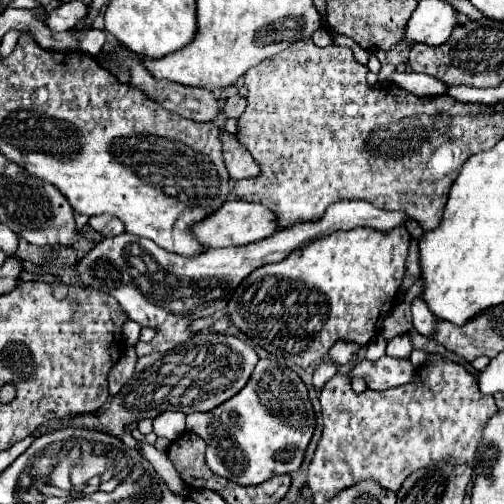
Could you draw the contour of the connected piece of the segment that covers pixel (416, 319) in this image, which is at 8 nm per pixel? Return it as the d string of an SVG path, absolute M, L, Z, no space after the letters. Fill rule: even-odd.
M416 298L411 304L412 322L414 328L423 336L432 338L436 331L435 317L426 303Z

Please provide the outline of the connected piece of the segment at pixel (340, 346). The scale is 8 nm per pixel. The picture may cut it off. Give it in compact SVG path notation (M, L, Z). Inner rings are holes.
M336 342L330 350L330 360L334 360L336 364L348 364L350 362L350 354L356 354L360 348L354 346L354 342Z

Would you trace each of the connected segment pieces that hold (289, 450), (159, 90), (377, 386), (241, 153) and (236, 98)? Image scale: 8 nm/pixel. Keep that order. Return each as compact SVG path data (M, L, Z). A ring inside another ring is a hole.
M262 358L258 360L256 370L242 392L238 392L234 398L230 398L230 402L224 402L222 406L210 412L188 414L186 428L204 438L206 462L214 474L224 476L242 486L258 486L270 480L272 476L290 474L302 466L306 448L314 436L316 414L314 414L308 390L300 380L300 376L292 368L280 364L274 358Z
M122 48L114 52L112 60L118 60L120 64L128 66L130 68L130 74L132 74L132 86L142 90L144 94L150 94L150 98L154 98L158 104L162 104L166 110L170 112L176 112L184 118L190 116L190 120L194 122L214 122L218 116L220 116L220 108L218 108L218 98L214 96L212 90L206 90L206 88L194 88L194 86L184 86L184 84L176 84L176 82L162 82L162 80L156 80L142 64L138 58L132 58L128 56Z
M382 356L376 362L362 360L360 364L356 364L350 372L350 378L364 378L370 390L388 390L412 382L414 374L416 370L410 360Z
M222 132L222 144L224 144L226 168L230 170L232 180L260 176L260 172L262 172L260 164L252 158L252 154L240 144L240 140L234 134Z
M234 94L234 96L230 96L230 100L226 102L224 112L226 112L226 116L234 118L234 116L240 116L240 114L244 112L244 108L246 108L246 100L244 100L240 94Z

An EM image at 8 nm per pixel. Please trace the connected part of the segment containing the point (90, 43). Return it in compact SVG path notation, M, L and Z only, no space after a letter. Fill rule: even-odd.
M92 28L92 30L88 30L88 32L84 32L84 34L82 34L80 50L82 50L82 52L88 52L90 56L96 56L96 54L102 50L104 42L106 42L104 32L102 32L102 30L94 30L94 28Z

